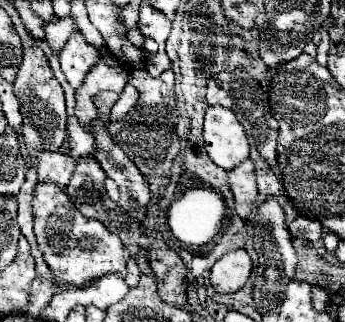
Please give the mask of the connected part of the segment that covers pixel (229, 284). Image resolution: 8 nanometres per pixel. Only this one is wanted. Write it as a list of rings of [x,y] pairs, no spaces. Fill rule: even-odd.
[[[236,249],[222,255],[210,273],[210,283],[218,293],[234,293],[242,289],[252,273],[252,259],[246,249]]]

